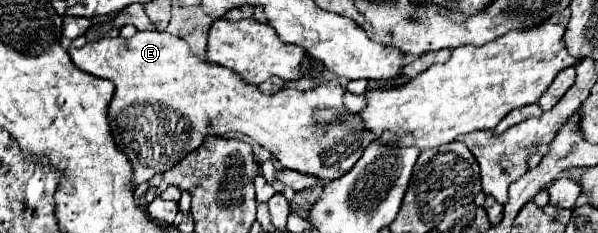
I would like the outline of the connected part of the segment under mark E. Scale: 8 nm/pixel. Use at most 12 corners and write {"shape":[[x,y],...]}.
{"shape":[[161,31],[69,47],[115,83],[133,187],[205,135],[343,177],[375,141],[337,79],[263,95]]}

